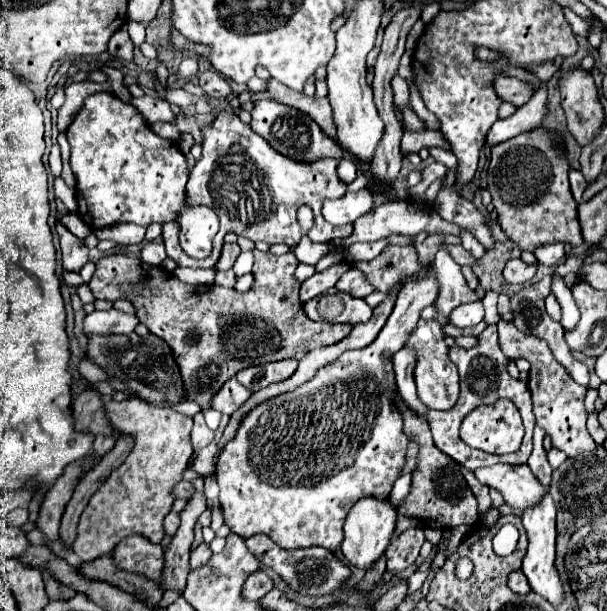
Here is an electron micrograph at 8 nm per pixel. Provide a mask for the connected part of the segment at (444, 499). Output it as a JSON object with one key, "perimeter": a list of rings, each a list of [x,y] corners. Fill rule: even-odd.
{"perimeter":[[[396,391],[394,403],[404,419],[404,433],[408,435],[410,441],[418,443],[418,465],[412,471],[412,487],[410,493],[406,495],[404,503],[396,509],[398,511],[398,519],[396,519],[396,531],[392,535],[392,541],[406,529],[410,527],[432,527],[432,529],[440,529],[440,527],[456,527],[456,525],[474,525],[478,521],[478,507],[476,507],[476,497],[472,495],[472,491],[468,489],[468,483],[462,475],[460,465],[450,459],[448,455],[444,455],[432,441],[430,435],[430,427],[426,425],[426,421],[412,411],[404,399],[400,397],[400,393]],[[462,475],[462,477],[460,477]]]}

